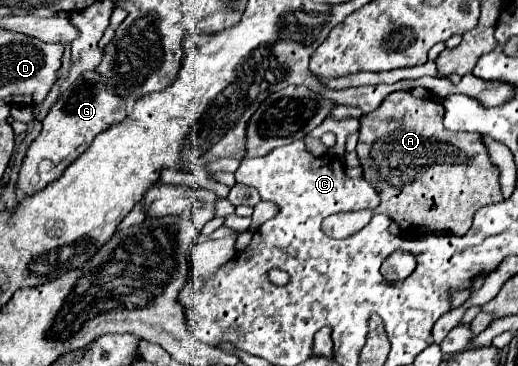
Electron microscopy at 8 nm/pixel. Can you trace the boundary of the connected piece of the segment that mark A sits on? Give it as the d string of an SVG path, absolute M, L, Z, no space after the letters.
M390 93L378 109L368 115L362 115L360 141L356 153L364 169L364 179L376 187L382 203L374 213L388 215L404 233L434 233L434 231L452 231L454 235L464 235L470 229L472 217L480 207L500 203L502 191L498 183L498 169L490 161L488 149L478 133L454 133L446 131L442 125L444 105L432 99L418 99L412 93Z

